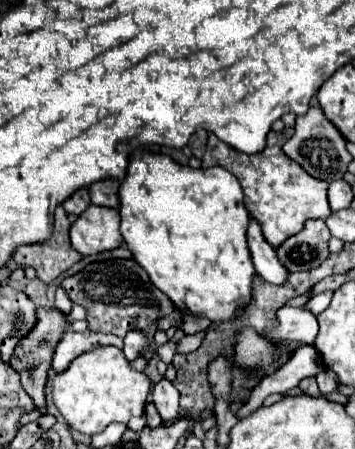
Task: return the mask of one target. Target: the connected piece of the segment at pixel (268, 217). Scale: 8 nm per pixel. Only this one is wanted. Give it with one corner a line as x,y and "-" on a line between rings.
280,132
268,134
268,144
262,152
254,154
254,160
250,154
244,154
240,150
234,150
226,142
218,140
214,134
208,134
208,148
202,156
202,168
210,166
224,166
230,170
244,190
244,204
252,218
256,218
262,224
264,238
276,248
292,234
298,234
308,218
326,218
330,214
328,198
326,198
326,180
312,178
300,164
290,160
282,152
282,144
288,136

